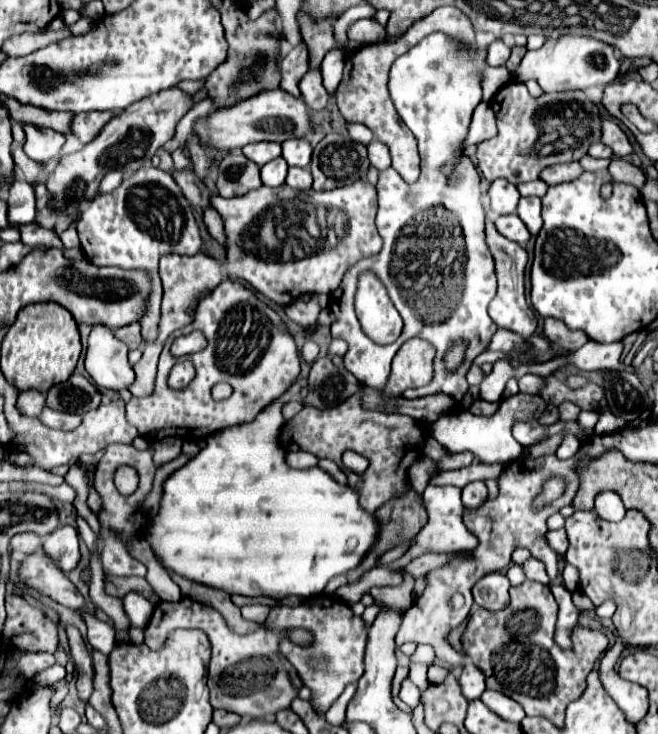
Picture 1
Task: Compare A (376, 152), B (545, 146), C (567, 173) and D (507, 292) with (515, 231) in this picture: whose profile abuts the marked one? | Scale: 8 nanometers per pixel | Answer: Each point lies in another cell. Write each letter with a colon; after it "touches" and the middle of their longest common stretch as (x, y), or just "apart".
A: apart
B: apart
C: apart
D: touches (505, 236)

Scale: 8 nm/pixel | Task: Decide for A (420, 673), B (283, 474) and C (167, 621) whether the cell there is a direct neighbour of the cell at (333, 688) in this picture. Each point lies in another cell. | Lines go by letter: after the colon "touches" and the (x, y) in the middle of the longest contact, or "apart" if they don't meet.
A: apart
B: touches (314, 596)
C: touches (279, 648)

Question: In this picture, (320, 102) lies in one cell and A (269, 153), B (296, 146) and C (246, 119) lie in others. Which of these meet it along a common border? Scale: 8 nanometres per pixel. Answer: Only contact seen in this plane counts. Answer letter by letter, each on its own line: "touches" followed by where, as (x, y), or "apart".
A: apart
B: apart
C: touches (306, 105)

